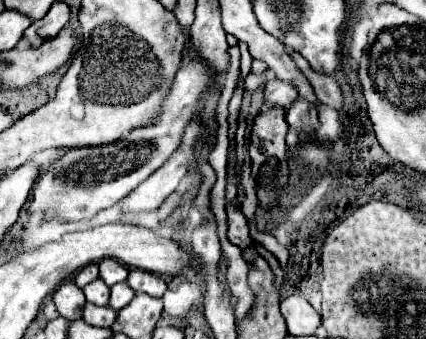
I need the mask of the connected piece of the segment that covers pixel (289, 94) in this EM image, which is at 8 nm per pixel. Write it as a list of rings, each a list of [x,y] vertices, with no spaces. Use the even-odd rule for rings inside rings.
[[[271,80],[265,84],[265,108],[283,108],[287,110],[299,98],[297,90],[289,82]]]

